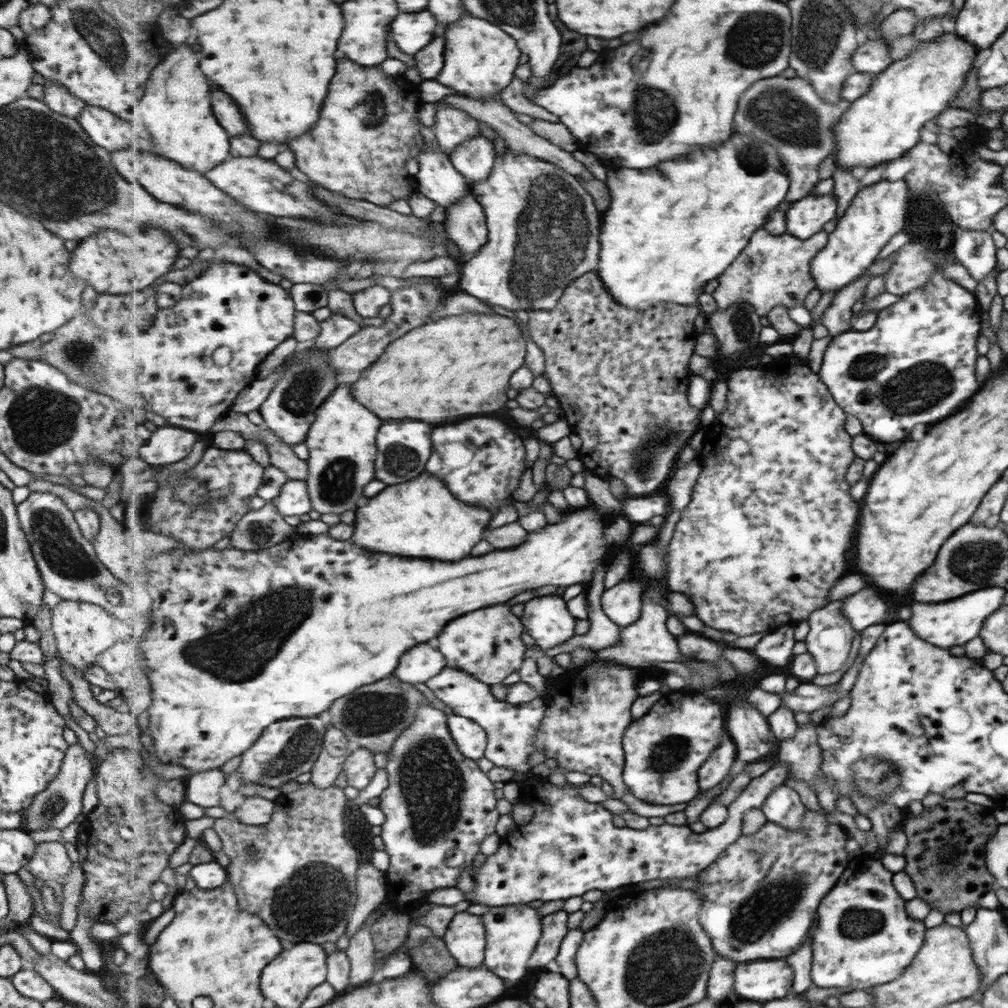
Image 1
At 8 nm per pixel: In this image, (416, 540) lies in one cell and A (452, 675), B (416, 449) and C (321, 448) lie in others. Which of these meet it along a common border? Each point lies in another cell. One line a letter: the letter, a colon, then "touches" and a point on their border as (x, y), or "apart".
A: apart
B: touches (409, 480)
C: touches (363, 506)

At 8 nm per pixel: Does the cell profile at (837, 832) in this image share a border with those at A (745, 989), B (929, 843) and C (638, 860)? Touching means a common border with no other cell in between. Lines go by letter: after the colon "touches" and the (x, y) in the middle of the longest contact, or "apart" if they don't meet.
A: touches (761, 958)
B: apart
C: touches (720, 853)

